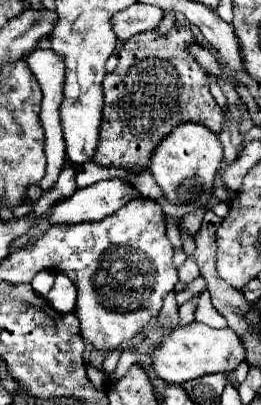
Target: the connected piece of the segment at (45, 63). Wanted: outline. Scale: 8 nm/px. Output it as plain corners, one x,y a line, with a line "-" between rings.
34,49
26,57
26,63
30,71
36,75
44,93
40,119
60,119
58,107
62,101
64,87
64,63
50,49

